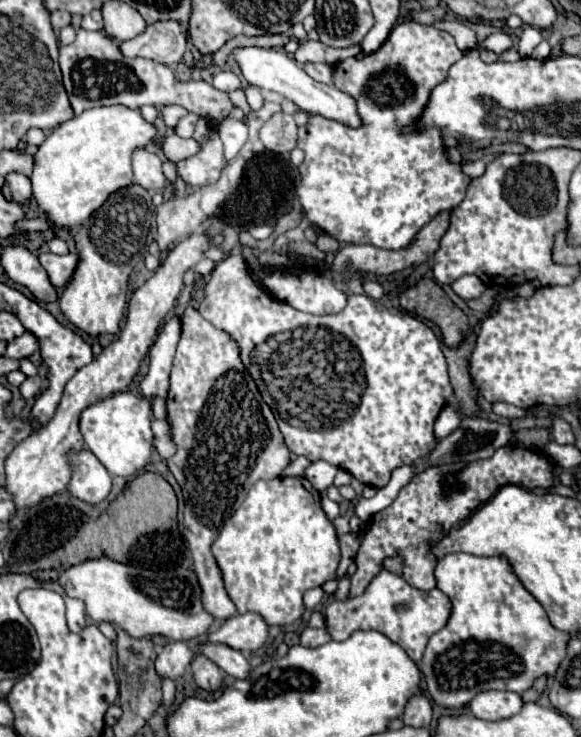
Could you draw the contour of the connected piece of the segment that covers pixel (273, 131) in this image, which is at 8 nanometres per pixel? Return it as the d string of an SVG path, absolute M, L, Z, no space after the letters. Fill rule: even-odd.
M277 112L261 128L261 140L271 152L291 152L297 146L297 124L291 114Z

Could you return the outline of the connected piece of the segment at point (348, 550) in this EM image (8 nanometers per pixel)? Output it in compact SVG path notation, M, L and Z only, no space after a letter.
M357 534L339 536L339 544L341 544L341 564L339 564L337 574L345 574L347 566L353 562L353 556L355 556L355 552L359 548L359 536Z

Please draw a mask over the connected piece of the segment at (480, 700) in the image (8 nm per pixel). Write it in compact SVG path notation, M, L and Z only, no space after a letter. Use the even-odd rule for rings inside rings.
M481 692L471 702L473 716L481 720L503 720L517 714L523 706L523 700L515 692Z

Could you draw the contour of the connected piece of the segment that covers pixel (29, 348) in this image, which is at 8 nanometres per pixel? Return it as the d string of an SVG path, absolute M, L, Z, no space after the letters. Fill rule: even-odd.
M25 332L23 336L7 342L7 354L5 356L9 356L9 358L29 358L37 350L39 350L39 340L31 332Z

